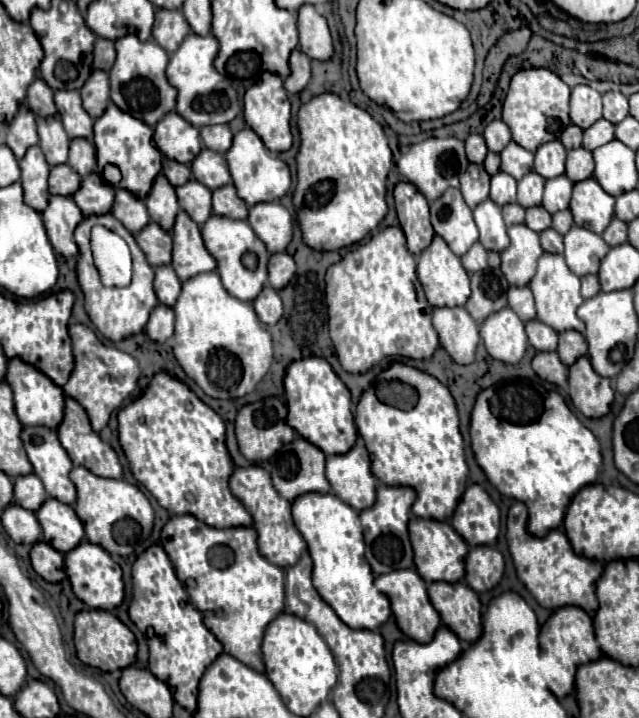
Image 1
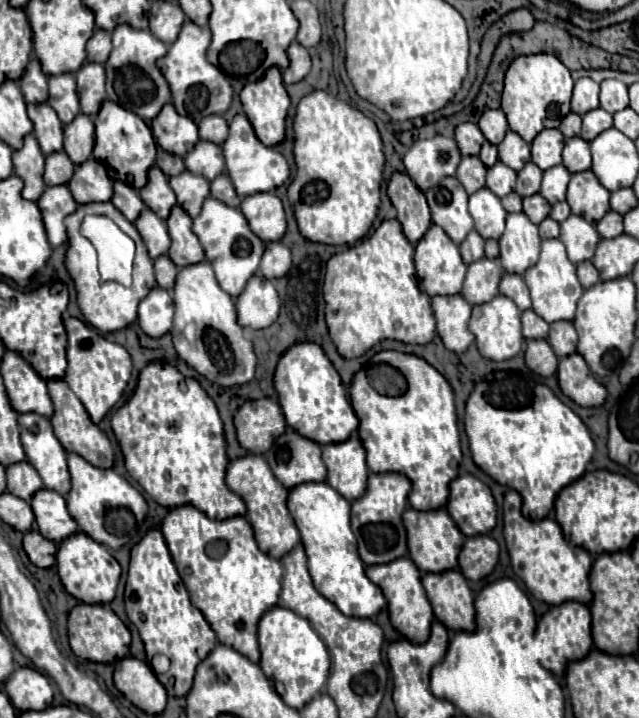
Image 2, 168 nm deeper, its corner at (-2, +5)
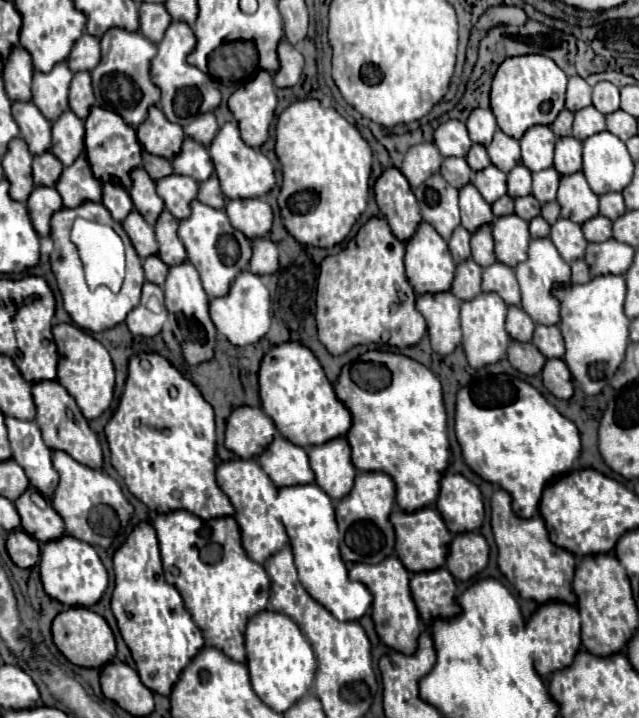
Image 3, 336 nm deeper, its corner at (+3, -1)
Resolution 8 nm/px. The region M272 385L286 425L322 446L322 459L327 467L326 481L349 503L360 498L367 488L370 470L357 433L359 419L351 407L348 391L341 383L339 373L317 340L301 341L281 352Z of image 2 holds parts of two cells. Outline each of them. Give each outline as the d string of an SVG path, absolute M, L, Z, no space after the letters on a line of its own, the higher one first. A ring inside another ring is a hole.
M317 340L301 341L281 352L272 376L286 425L321 446L346 442L359 427L346 387Z
M357 432L352 433L346 442L322 446L322 459L327 467L326 481L345 500L352 503L363 495L370 470Z

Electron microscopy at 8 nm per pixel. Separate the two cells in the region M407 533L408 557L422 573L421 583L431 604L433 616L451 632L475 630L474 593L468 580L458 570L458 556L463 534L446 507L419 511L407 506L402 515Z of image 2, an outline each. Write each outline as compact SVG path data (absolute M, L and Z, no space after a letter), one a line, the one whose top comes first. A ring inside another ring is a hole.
M407 506L402 515L407 533L408 557L418 567L420 573L442 573L458 568L460 547L463 546L463 534L455 525L446 507L419 511Z
M458 568L442 573L422 573L421 583L431 604L434 619L451 632L475 630L475 594L470 590L468 582Z

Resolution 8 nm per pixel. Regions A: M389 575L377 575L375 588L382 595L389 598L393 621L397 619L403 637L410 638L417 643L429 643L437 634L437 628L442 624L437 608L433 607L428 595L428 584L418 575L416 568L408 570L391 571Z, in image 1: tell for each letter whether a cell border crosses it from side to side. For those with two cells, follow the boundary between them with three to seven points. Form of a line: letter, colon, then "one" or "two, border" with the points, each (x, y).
A: one

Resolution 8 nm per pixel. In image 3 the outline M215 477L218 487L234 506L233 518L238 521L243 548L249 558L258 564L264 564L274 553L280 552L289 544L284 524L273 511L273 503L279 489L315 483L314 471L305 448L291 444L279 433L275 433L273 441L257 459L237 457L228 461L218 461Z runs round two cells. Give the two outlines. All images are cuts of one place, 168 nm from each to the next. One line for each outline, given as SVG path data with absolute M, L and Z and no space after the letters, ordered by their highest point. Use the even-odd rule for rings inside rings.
M275 433L273 441L257 457L257 462L278 489L315 483L305 448L291 444L279 433Z
M237 457L228 461L218 461L215 472L216 483L228 496L234 506L233 518L238 521L243 548L254 562L264 564L274 553L280 552L289 544L289 536L282 521L275 516L273 503L278 495L278 487L271 483L270 477L259 467L257 459Z

